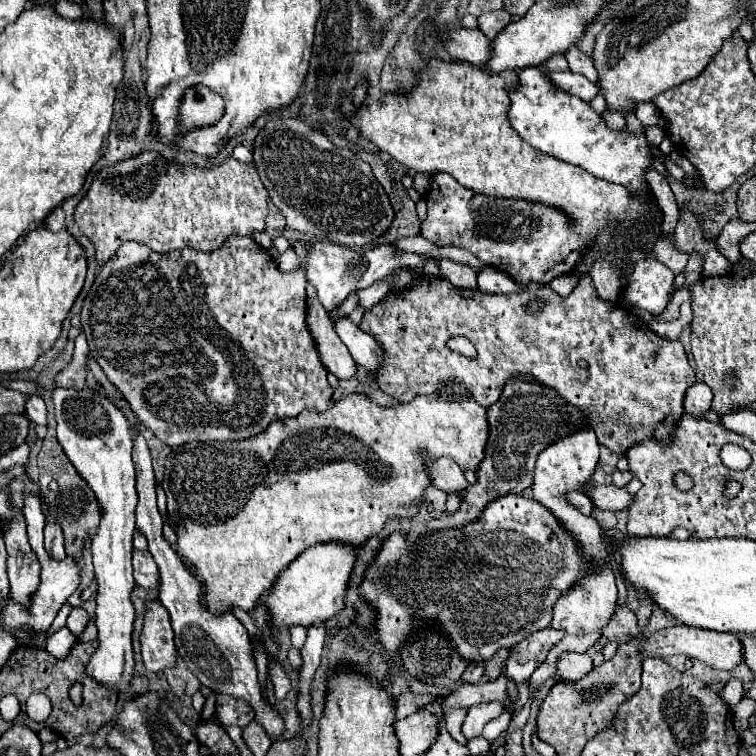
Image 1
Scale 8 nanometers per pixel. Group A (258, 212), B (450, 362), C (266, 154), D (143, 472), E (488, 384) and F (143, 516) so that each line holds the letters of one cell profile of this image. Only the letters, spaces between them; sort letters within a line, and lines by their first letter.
A
B E
C
D F

